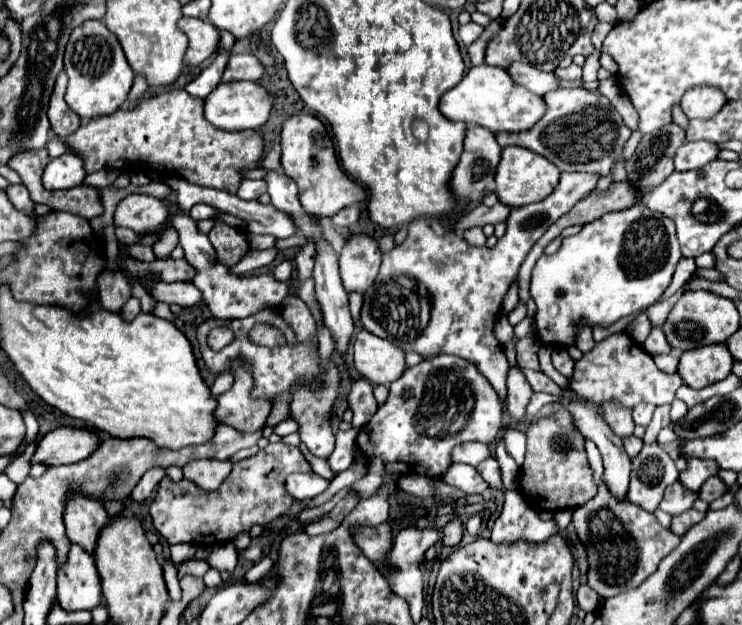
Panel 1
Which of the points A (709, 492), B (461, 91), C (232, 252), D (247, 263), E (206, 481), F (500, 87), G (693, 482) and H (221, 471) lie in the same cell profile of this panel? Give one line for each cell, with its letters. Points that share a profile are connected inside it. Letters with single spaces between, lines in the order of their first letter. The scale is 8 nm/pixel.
A
B F
C
D
E H
G

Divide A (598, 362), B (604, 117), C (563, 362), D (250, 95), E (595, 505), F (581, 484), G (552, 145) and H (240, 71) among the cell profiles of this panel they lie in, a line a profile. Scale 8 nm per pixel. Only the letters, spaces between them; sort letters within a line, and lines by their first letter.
A
B G
C
D
E
F
H

